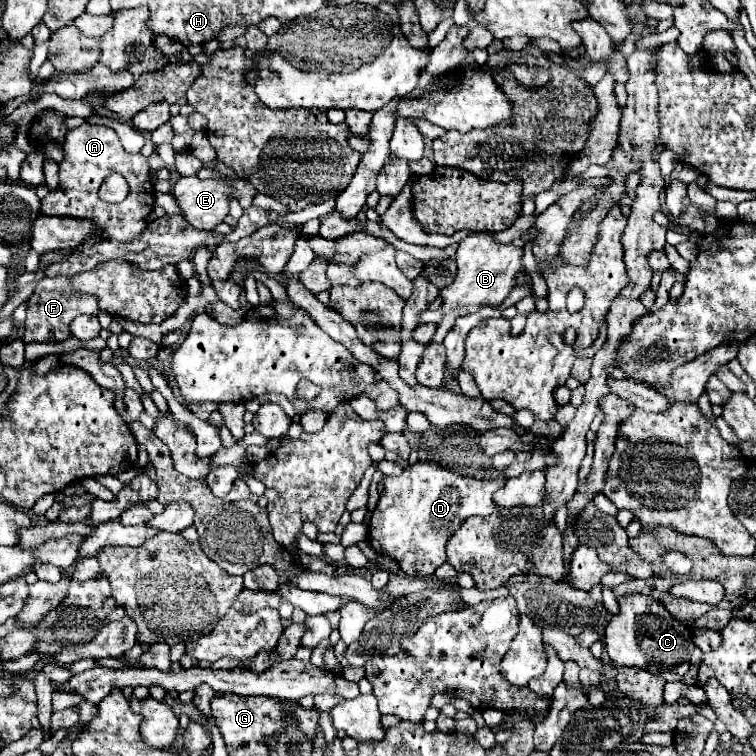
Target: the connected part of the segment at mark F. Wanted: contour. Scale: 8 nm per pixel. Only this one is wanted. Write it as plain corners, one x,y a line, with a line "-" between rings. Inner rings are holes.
70,276
58,278
44,278
34,296
28,300
28,314
26,314
26,332
24,342
62,342
70,338
70,322
78,314
98,314
98,298
86,292
76,292
70,286

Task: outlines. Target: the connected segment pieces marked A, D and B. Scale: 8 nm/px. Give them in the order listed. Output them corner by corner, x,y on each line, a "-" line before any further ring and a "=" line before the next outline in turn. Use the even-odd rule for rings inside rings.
82,124
66,134
64,162
60,164
60,186
42,200
42,212
46,216
90,218
104,238
132,242
142,236
146,218
152,210
154,186
148,160
142,154
128,154
120,144
118,134
104,124
-
110,174
122,174
130,186
130,194
120,204
108,204
98,198
98,188
=
418,462
414,466
404,468
400,476
386,476
382,482
384,490
380,494
378,506
372,512
370,528
368,528
368,542
376,552
390,556
400,564
400,570
412,578
418,576
432,576
434,570
446,562
446,542
452,532
468,518
468,516
488,516
494,512
492,494
504,486
504,480
478,480
470,476
462,476
454,470
442,468
440,462
=
474,232
466,236
458,246
456,264
458,274
450,286
440,290
440,296
444,298
442,310
458,310
462,316
478,312
484,302
500,306
516,286
518,274
526,272
522,264
522,248
516,248
514,244
496,242
492,232

